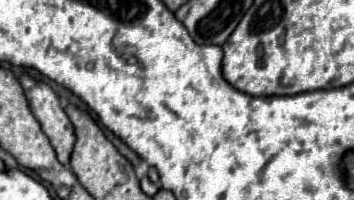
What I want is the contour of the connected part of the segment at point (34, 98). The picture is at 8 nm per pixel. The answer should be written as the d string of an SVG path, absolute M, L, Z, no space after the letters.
M22 76L20 82L24 86L24 94L28 98L30 110L36 116L36 120L40 122L44 134L50 138L58 160L64 166L68 166L74 144L76 144L76 132L60 104L58 96L46 82L38 82L30 76Z

